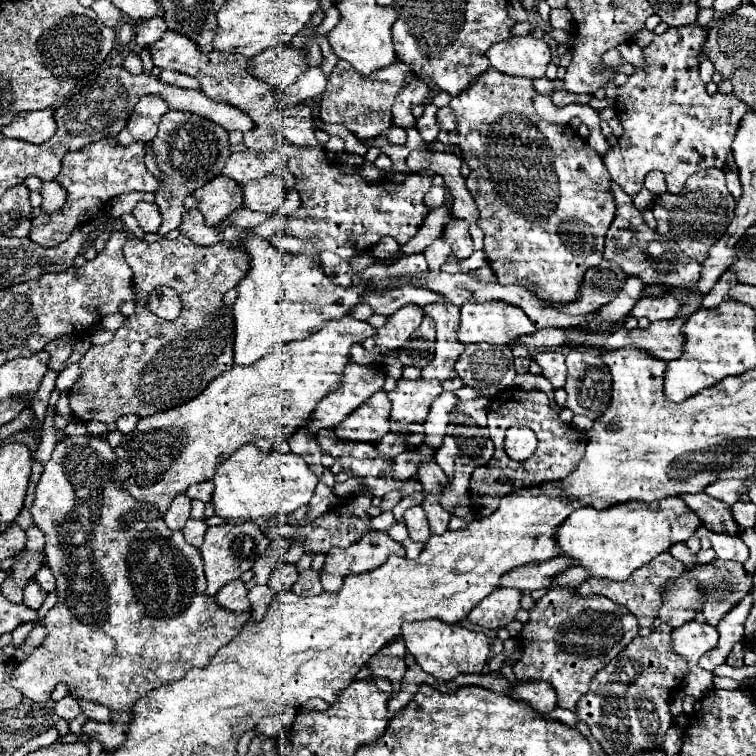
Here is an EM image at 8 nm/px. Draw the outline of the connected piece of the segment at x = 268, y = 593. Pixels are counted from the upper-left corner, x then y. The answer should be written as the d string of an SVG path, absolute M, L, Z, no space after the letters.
M256 585L248 591L248 599L252 603L252 609L254 609L254 617L256 619L262 619L264 613L266 613L266 607L268 603L274 599L274 591L268 587L268 585Z

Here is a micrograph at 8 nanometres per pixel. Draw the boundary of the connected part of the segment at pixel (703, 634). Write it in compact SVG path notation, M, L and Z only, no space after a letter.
M690 621L672 631L674 651L686 657L690 667L696 667L698 659L718 645L718 631L708 623Z

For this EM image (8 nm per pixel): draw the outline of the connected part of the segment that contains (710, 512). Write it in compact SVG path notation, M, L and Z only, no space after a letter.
M706 493L682 495L682 499L696 511L696 515L702 519L706 529L728 535L738 535L742 531L732 517L732 509L726 503L720 503L720 499L714 499Z

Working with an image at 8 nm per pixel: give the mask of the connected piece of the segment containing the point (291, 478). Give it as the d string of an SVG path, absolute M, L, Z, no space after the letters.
M248 443L236 449L216 467L216 475L212 481L212 503L218 517L228 521L256 521L258 517L276 515L276 511L294 511L306 505L314 493L318 477L300 455L274 451L262 455L252 443Z

